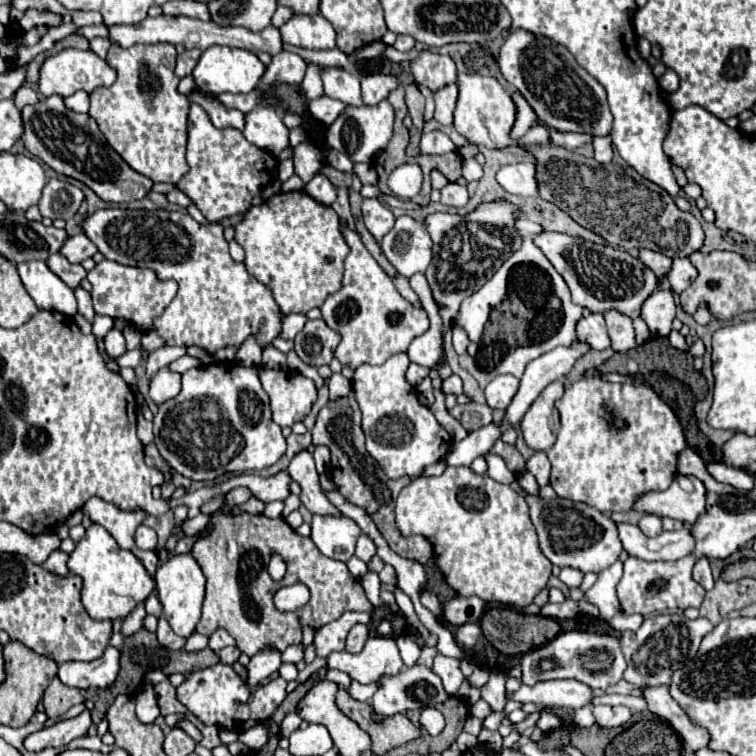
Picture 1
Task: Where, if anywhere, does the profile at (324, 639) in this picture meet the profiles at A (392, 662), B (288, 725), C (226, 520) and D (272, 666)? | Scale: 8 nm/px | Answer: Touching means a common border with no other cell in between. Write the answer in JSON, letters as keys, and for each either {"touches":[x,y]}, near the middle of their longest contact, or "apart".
{"A":{"touches":[333,652]},"B":"apart","C":{"touches":[341,615]},"D":"apart"}

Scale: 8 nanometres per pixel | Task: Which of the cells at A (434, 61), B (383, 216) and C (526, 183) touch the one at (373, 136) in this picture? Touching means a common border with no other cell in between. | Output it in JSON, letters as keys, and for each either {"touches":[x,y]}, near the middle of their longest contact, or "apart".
{"A":"apart","B":"apart","C":"apart"}

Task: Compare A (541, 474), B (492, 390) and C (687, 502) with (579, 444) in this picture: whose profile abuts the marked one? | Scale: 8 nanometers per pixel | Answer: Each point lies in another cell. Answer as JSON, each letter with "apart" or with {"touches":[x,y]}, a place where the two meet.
{"A":{"touches":[550,466]},"B":"apart","C":{"touches":[652,491]}}

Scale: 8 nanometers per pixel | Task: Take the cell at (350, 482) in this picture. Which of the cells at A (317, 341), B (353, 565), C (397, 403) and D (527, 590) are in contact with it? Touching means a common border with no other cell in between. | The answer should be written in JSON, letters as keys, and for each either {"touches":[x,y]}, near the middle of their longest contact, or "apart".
{"A":"apart","B":"apart","C":{"touches":[367,450]},"D":{"touches":[401,532]}}

